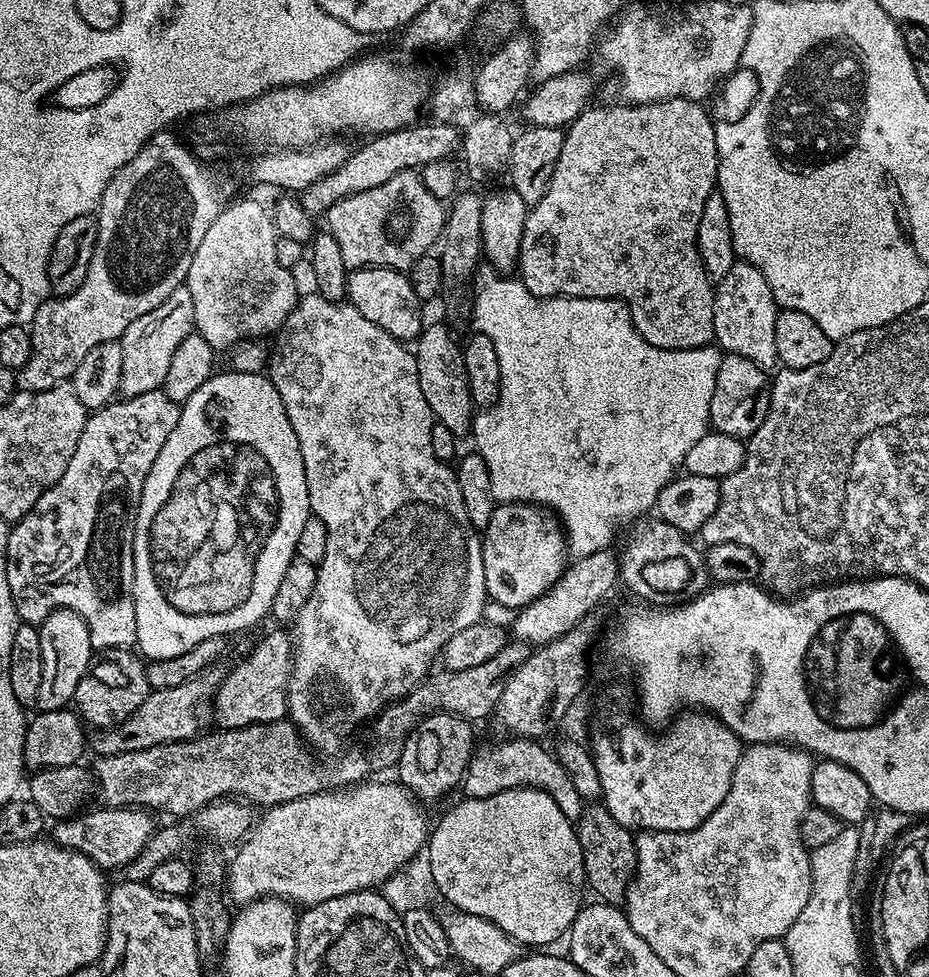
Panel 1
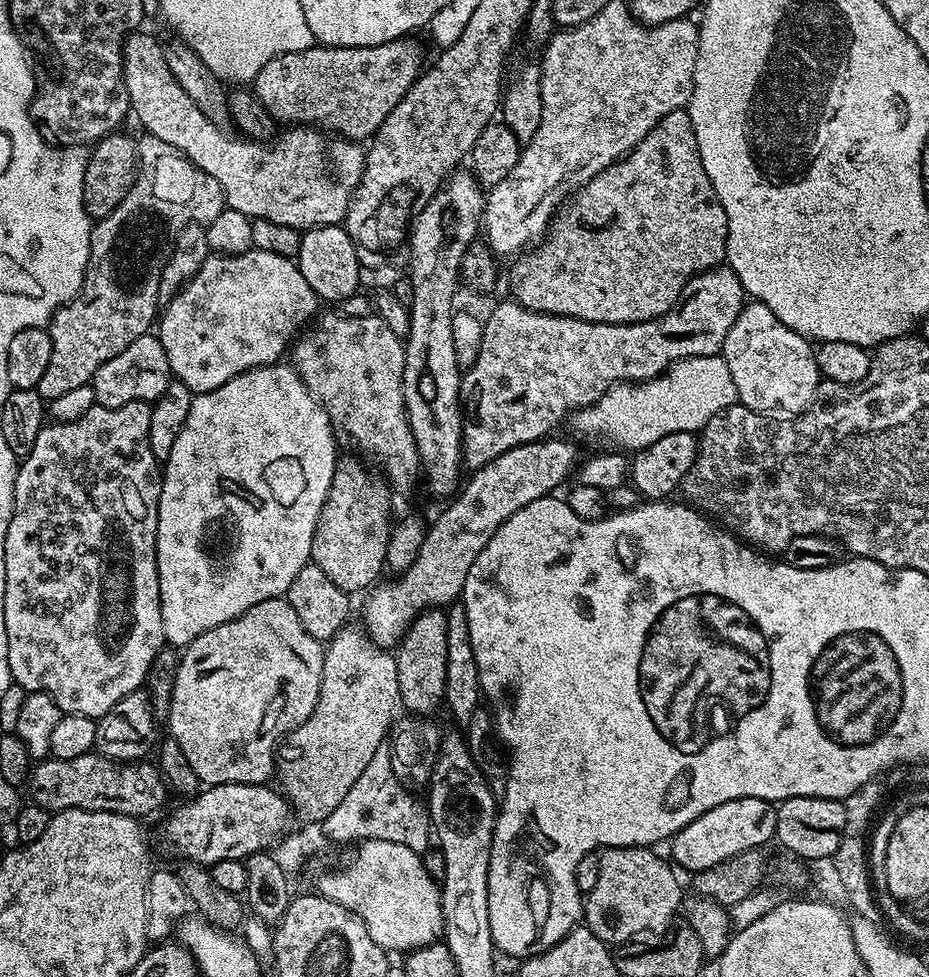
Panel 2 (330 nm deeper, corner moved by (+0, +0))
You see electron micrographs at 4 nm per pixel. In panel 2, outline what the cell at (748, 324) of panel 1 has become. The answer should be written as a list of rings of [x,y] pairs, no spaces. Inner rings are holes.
[[[759,302],[745,303],[726,334],[722,355],[734,378],[737,401],[755,412],[799,414],[815,398],[822,379],[813,345]]]

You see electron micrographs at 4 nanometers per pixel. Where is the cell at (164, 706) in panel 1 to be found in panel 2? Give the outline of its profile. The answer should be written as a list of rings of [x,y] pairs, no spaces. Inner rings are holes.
[[[277,598],[258,602],[258,606],[250,606],[238,618],[230,622],[222,622],[210,630],[206,630],[198,638],[194,638],[183,649],[176,665],[176,677],[174,678],[174,690],[172,691],[172,701],[170,710],[166,717],[166,723],[170,731],[171,739],[182,746],[182,754],[186,754],[186,759],[190,761],[190,766],[194,774],[198,774],[201,785],[211,786],[214,784],[268,784],[274,776],[274,757],[278,752],[278,745],[282,738],[294,731],[314,710],[318,702],[318,694],[322,686],[322,666],[324,665],[325,645],[316,640],[298,622],[298,614],[294,614],[294,606],[290,606],[287,599]]]

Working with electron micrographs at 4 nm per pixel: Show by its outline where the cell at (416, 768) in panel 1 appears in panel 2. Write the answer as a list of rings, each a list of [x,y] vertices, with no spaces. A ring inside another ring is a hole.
[[[439,607],[429,608],[427,612],[420,612],[414,622],[401,638],[394,655],[398,666],[398,690],[400,704],[412,714],[432,714],[436,707],[441,707],[444,687],[446,686],[446,622],[447,615]]]

